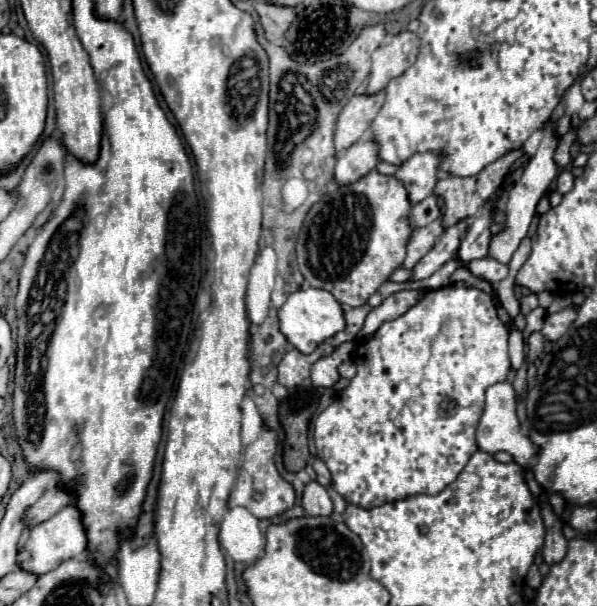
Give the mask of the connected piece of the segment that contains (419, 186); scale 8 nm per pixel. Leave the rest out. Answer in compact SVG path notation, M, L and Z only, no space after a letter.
M425 152L425 154L413 154L413 158L405 160L397 170L397 180L405 186L409 194L411 206L425 200L435 184L437 184L437 168L439 168L439 156Z

